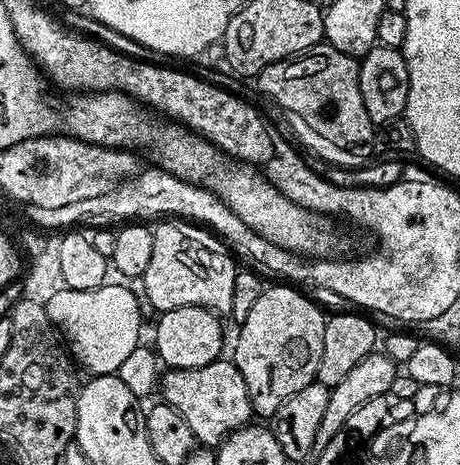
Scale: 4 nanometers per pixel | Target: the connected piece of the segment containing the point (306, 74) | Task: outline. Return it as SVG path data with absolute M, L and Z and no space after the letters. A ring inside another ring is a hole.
M318 44L281 62L263 68L255 83L273 102L278 102L292 116L303 116L325 142L361 148L364 142L372 143L375 124L367 116L363 92L359 92L358 59L339 52L328 44Z

